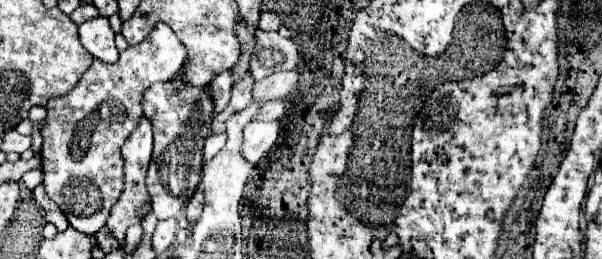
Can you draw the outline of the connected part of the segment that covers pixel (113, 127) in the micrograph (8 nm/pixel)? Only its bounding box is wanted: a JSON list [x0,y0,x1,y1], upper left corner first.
[41,22,187,234]

